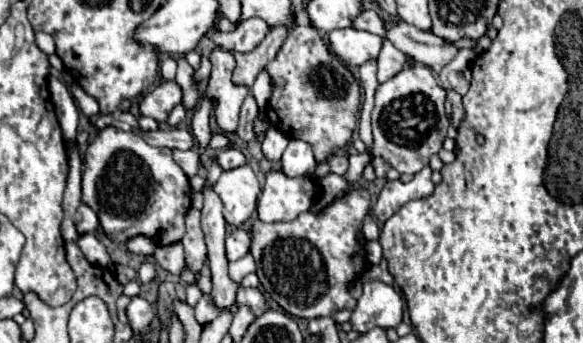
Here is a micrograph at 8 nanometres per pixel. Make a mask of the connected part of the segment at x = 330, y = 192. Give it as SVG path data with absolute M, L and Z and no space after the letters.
M328 173L328 175L320 181L320 197L318 197L318 201L312 205L310 211L316 213L316 211L324 209L326 203L330 203L336 195L342 195L346 189L348 189L348 185L346 185L346 179L344 179L344 177L336 175L336 173Z

